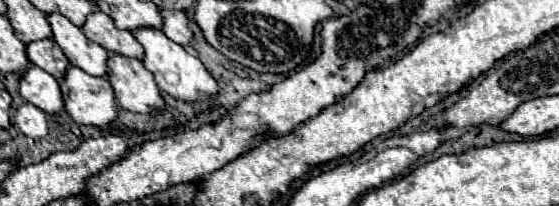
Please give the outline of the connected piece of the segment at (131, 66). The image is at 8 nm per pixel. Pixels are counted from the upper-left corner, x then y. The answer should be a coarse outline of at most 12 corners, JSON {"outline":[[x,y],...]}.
{"outline":[[111,53],[119,107],[159,113],[165,101],[139,59]]}

